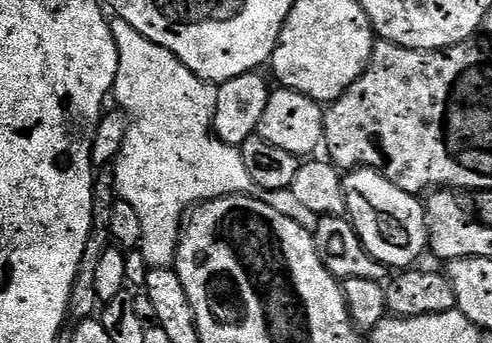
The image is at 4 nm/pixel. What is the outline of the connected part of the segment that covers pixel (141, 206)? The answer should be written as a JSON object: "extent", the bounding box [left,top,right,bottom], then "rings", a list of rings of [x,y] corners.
{"extent":[109,16,310,268],"rings":[[[114,16],[109,26],[119,51],[119,71],[111,97],[129,120],[121,150],[111,168],[116,196],[131,203],[139,217],[142,228],[139,254],[146,266],[170,268],[177,260],[177,244],[181,242],[187,210],[216,197],[247,194],[295,223],[305,225],[310,220],[310,213],[288,189],[262,191],[254,187],[243,167],[240,148],[214,137],[211,122],[215,89],[210,82],[196,77],[167,47],[139,35],[122,17]]]}

